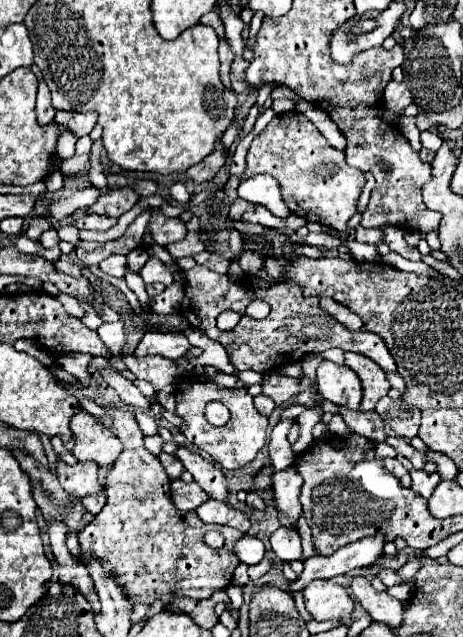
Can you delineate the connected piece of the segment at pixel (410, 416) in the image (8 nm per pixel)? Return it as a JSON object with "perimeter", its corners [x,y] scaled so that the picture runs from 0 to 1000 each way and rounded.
{"perimeter":[[[827,623],[814,633],[810,645],[823,651],[836,673],[857,686],[888,689],[901,683],[901,673],[909,667],[909,645],[892,636],[879,636],[866,623],[862,626]]]}

